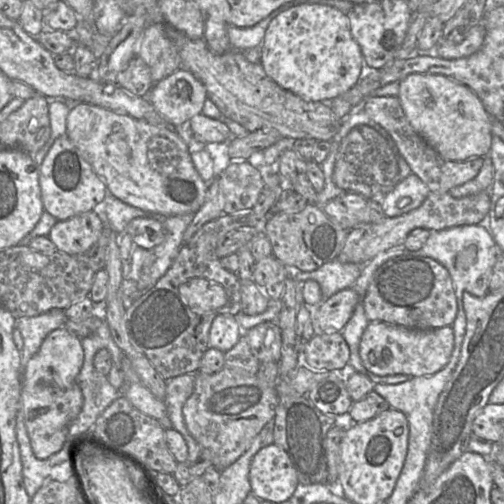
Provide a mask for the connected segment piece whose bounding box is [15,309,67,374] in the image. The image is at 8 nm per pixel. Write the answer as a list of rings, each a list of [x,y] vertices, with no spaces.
[[[51,309],[33,317],[17,318],[15,326],[23,338],[20,351],[22,374],[28,361],[38,352],[44,338],[52,331],[64,327],[67,317],[64,310]]]

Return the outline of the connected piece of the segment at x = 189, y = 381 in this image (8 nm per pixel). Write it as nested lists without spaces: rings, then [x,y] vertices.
[[[186,373],[166,380],[165,404],[167,416],[172,428],[182,436],[189,436],[183,422],[183,406],[192,395],[195,384],[195,373]]]

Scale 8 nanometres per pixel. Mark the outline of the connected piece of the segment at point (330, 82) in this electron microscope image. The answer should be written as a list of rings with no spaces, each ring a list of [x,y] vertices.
[[[320,4],[298,5],[275,17],[261,44],[260,64],[281,88],[313,102],[331,101],[354,87],[366,72],[347,14]]]

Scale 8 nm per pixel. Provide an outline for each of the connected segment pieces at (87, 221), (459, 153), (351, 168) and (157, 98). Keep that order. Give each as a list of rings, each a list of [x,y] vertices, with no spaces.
[[[94,211],[57,221],[48,237],[57,251],[69,255],[85,254],[100,238],[105,224]]]
[[[413,73],[399,81],[397,97],[412,128],[444,159],[464,161],[488,156],[493,119],[464,84],[444,75]]]
[[[355,126],[340,143],[332,180],[345,192],[353,192],[370,200],[381,199],[410,173],[406,161],[399,153],[392,152],[379,130]]]
[[[183,67],[155,83],[148,93],[148,101],[172,127],[200,114],[206,98],[204,85]]]

